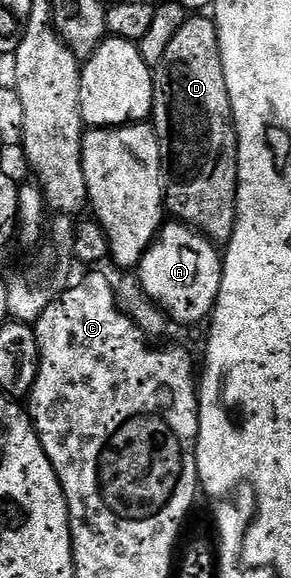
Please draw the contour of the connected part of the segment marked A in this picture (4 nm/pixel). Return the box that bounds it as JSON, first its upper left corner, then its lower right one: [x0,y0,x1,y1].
[135,221,223,326]

